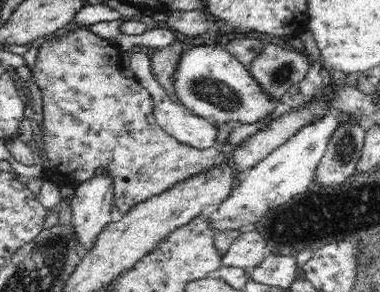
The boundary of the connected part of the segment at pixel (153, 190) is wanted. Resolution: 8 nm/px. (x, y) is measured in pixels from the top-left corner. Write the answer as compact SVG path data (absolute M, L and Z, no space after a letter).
M69 27L63 31L59 31L54 35L46 36L44 39L36 41L31 46L37 46L38 55L34 57L34 65L26 65L26 69L30 70L30 85L34 85L34 89L38 89L38 129L34 129L34 137L30 137L30 142L27 143L33 149L34 157L36 157L36 171L40 173L39 177L46 178L46 181L54 181L62 190L74 191L79 185L85 184L86 181L92 180L96 175L108 175L111 177L114 190L114 199L112 201L113 208L118 209L122 213L130 211L137 203L146 201L149 197L158 195L173 185L188 179L190 176L208 171L216 164L223 164L227 158L227 154L220 151L219 147L210 147L206 149L196 149L190 145L184 145L177 141L172 135L166 133L157 124L153 99L150 92L136 78L126 78L121 73L122 51L120 46L114 40L106 41L100 39L98 33L92 33L88 27Z

